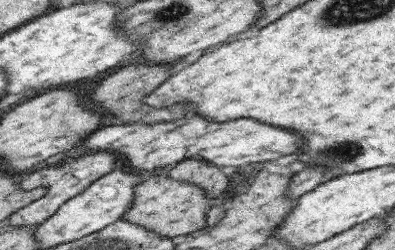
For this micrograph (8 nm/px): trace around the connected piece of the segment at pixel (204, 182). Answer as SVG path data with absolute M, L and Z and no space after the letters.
M191 157L170 169L168 178L180 182L190 182L190 184L202 188L210 197L219 197L223 195L224 190L228 189L230 173L231 170L226 167L218 167L204 161L201 157Z

